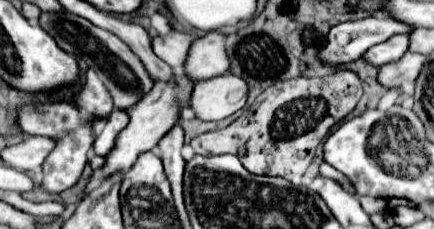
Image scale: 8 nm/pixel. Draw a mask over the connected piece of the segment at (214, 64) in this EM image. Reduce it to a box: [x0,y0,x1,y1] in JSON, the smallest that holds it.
[185,31,229,79]

